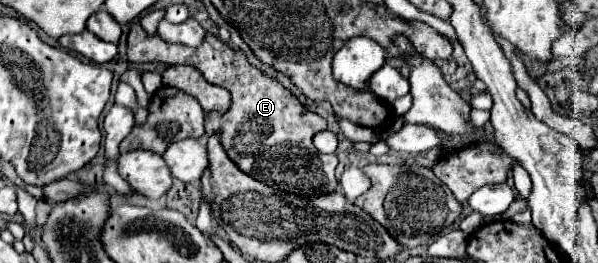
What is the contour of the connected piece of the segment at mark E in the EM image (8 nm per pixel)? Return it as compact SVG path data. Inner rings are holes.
M133 24L127 38L129 62L167 62L171 66L187 64L195 66L207 82L227 88L231 94L231 106L225 114L205 114L209 132L219 134L219 142L227 156L249 176L291 194L321 196L337 188L335 154L321 154L313 146L313 136L325 130L325 118L307 110L287 88L275 78L265 76L259 68L247 62L243 52L235 52L215 34L205 32L199 48L185 44L169 44L159 34L147 36L147 32Z

